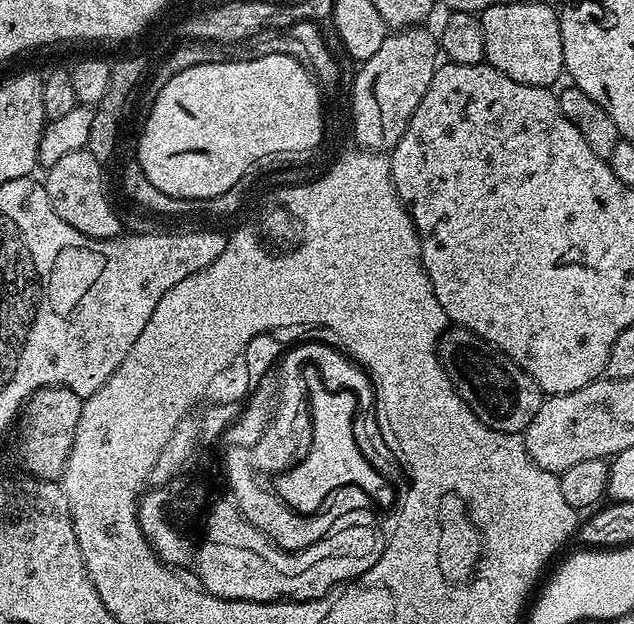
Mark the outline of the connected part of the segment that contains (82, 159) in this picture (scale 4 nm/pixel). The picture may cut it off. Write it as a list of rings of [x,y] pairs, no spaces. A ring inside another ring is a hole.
[[[88,150],[67,153],[45,172],[44,186],[52,201],[52,209],[72,229],[93,239],[112,239],[123,230],[110,199],[106,196],[106,183],[102,180],[103,164]]]

